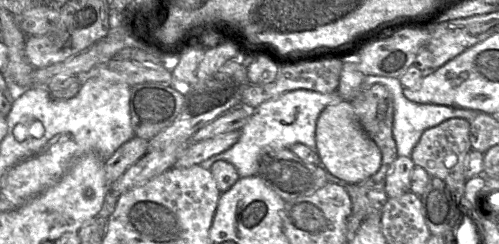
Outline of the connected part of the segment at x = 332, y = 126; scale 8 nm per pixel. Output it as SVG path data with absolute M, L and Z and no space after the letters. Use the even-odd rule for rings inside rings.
M351 102L328 105L316 122L316 149L325 170L346 184L358 184L374 175L381 165L381 151L360 126Z

